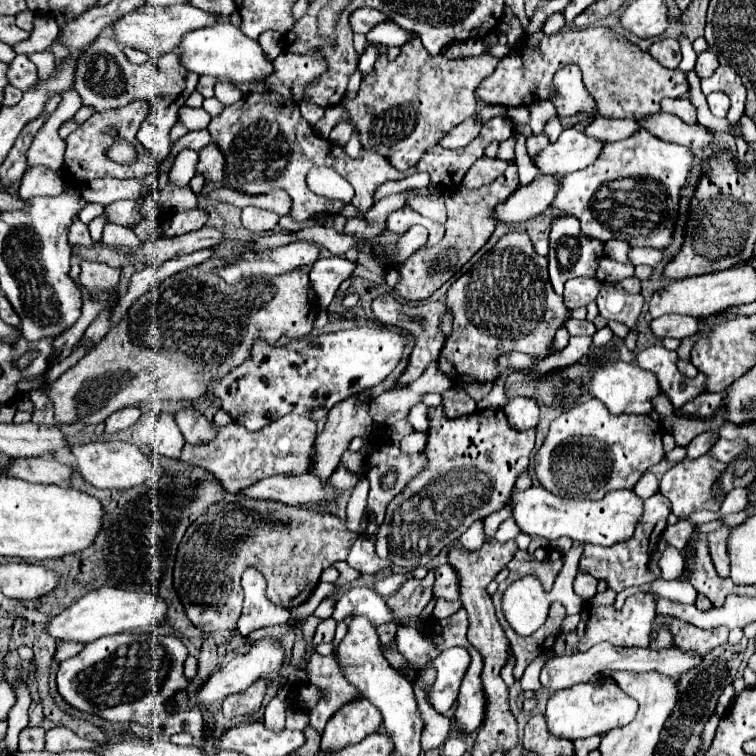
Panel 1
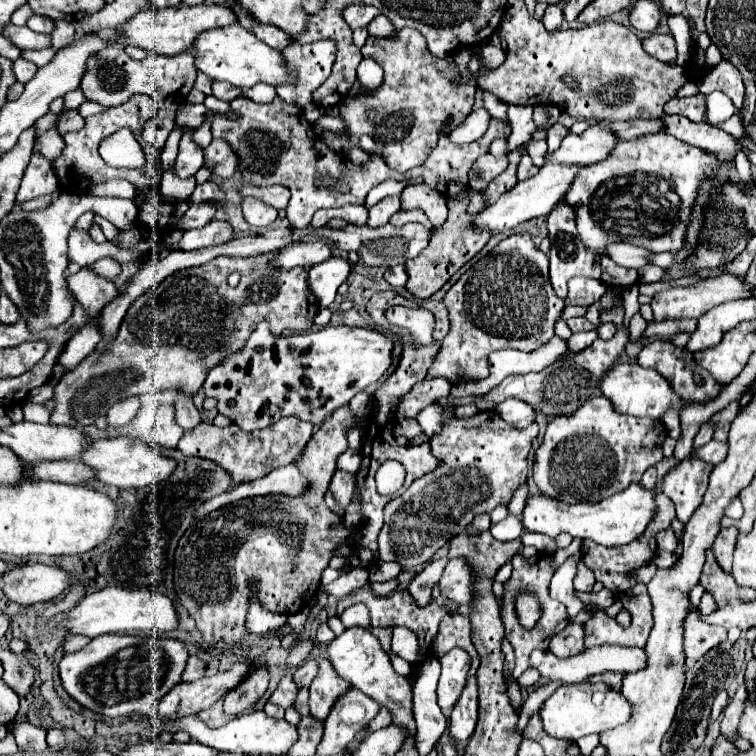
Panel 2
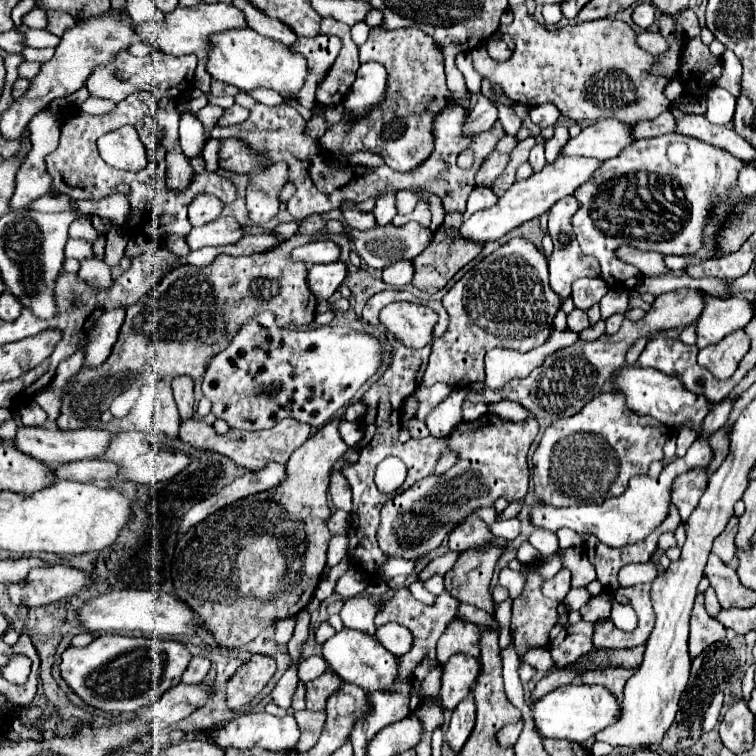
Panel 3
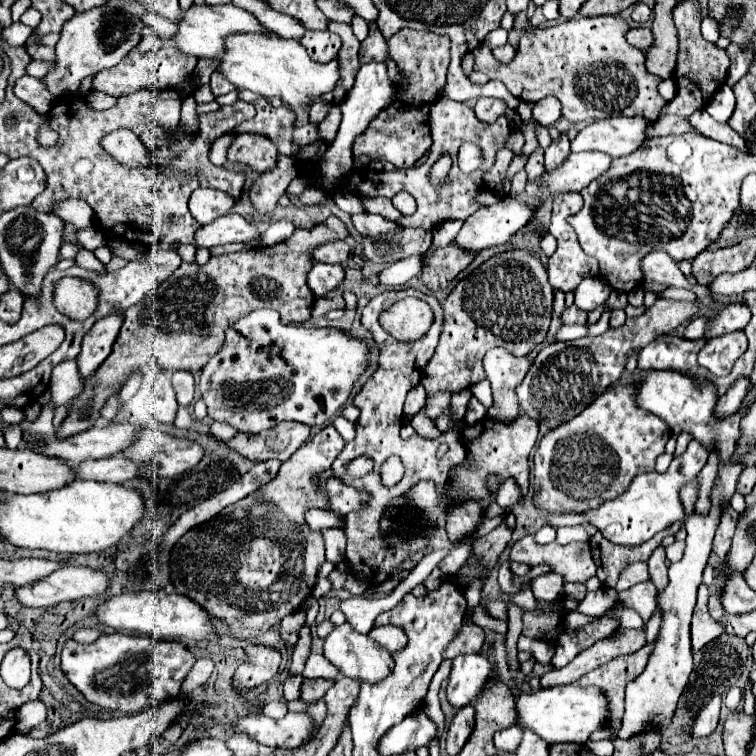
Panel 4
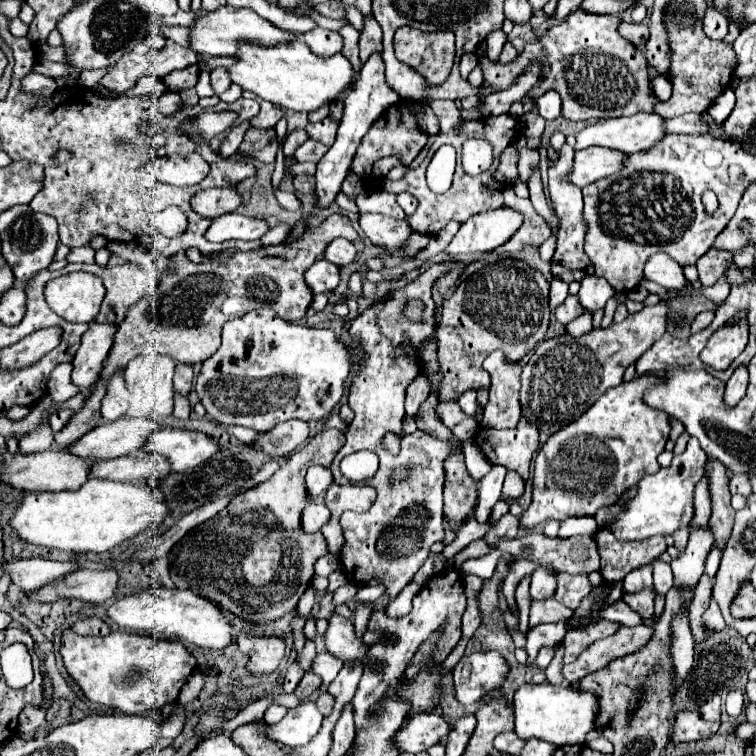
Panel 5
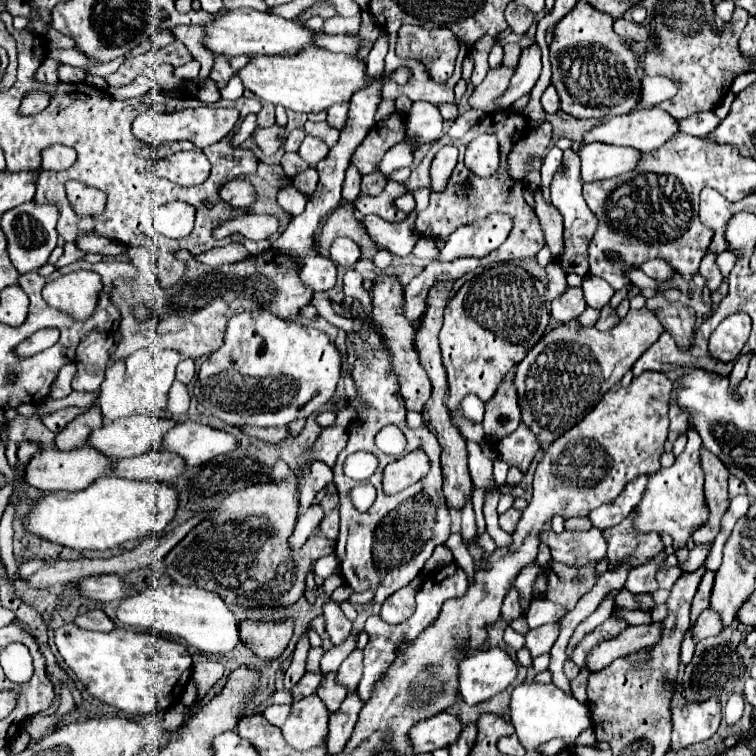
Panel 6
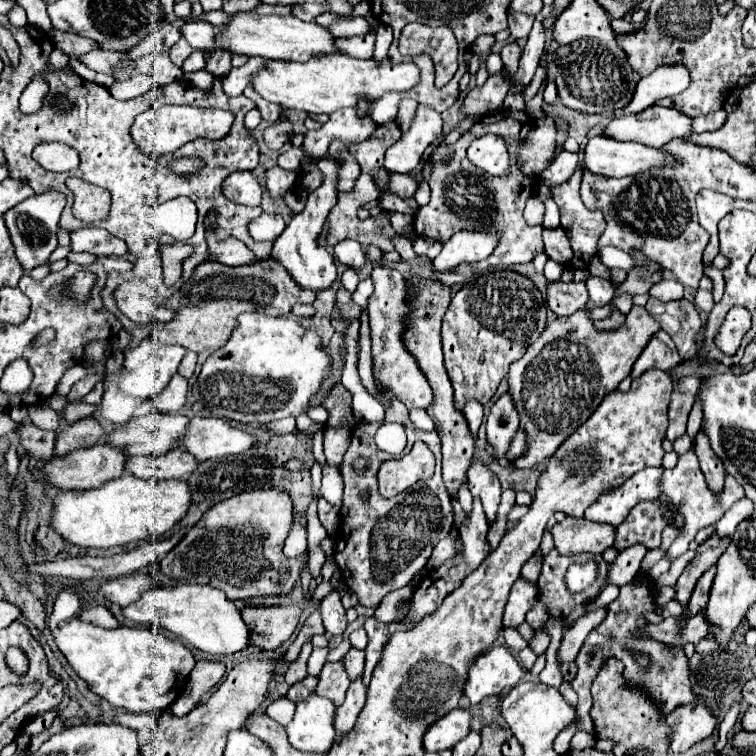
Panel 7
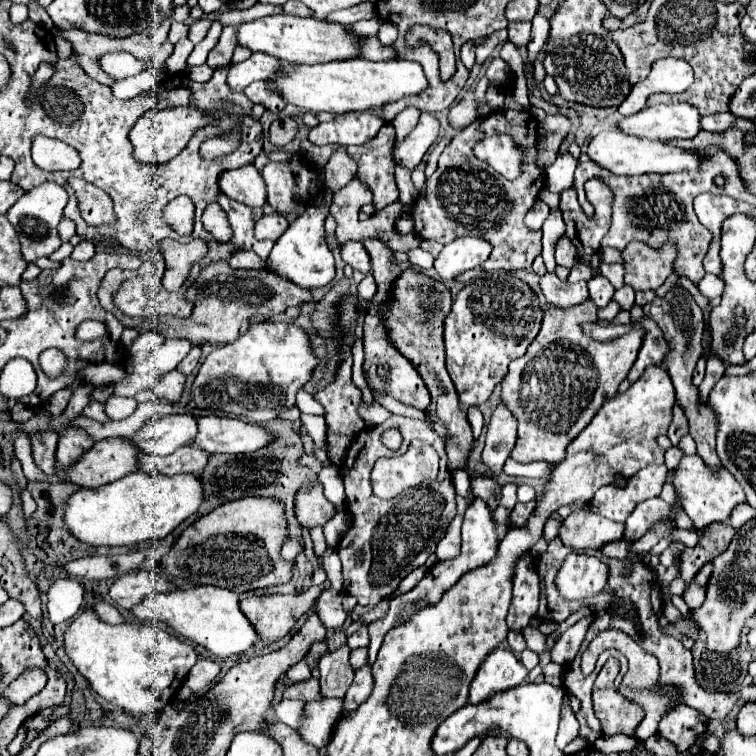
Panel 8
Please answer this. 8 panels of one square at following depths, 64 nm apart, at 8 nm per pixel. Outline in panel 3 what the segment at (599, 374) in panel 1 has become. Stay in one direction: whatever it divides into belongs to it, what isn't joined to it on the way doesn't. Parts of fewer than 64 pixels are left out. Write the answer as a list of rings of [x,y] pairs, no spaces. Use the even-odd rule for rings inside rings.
[[[624,366],[612,382],[616,384],[618,392],[624,392],[626,404],[634,412],[648,414],[666,426],[678,428],[678,426],[688,424],[690,428],[694,428],[698,432],[698,436],[702,434],[702,422],[710,410],[710,402],[706,396],[698,396],[698,394],[690,392],[680,380],[676,380],[676,376],[668,376],[668,374],[652,370],[652,368]]]

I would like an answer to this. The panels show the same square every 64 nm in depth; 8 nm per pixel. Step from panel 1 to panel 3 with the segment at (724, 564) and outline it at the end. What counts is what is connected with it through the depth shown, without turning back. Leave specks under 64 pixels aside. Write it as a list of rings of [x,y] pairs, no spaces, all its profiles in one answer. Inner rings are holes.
[[[732,516],[724,528],[724,532],[714,540],[714,546],[712,546],[712,552],[724,560],[726,564],[734,558],[734,536],[738,532],[738,518]]]

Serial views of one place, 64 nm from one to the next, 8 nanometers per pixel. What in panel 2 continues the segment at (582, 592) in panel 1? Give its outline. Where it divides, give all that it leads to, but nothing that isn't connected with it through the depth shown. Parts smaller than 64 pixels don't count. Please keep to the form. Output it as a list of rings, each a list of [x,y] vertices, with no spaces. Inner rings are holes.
[[[578,560],[578,566],[576,566],[576,578],[574,578],[574,588],[580,590],[580,592],[590,592],[592,590],[592,584],[596,582],[594,578],[594,572],[582,562]]]

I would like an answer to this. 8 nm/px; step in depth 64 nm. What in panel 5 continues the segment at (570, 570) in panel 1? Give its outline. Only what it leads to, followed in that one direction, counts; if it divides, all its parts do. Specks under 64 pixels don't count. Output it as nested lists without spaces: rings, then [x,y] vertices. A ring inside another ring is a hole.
[[[536,568],[532,574],[532,584],[530,584],[530,596],[534,600],[546,600],[552,596],[552,592],[556,590],[556,576],[554,572],[546,570],[546,568]]]

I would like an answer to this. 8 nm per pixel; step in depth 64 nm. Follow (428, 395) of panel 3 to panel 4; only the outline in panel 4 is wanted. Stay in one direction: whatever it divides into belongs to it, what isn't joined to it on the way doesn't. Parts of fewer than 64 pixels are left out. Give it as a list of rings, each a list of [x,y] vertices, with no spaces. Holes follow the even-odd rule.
[[[440,392],[438,396],[428,396],[426,400],[426,412],[430,418],[435,419],[445,413],[449,407],[451,394],[449,392]]]

